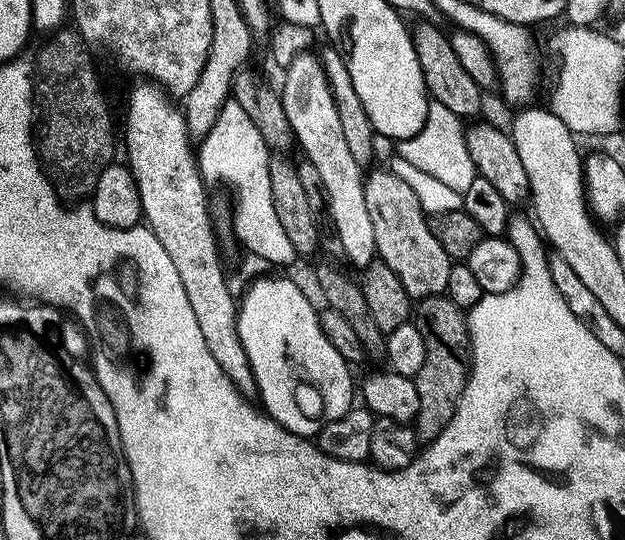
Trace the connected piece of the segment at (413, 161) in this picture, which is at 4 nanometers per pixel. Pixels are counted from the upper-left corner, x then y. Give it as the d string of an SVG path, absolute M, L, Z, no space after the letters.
M432 102L429 106L429 117L426 126L416 137L399 141L400 156L412 168L417 168L424 176L429 176L436 184L449 188L452 192L463 194L470 190L474 180L478 177L474 158L470 158L468 133L466 124L461 117L454 114L454 110L446 110L446 106Z

